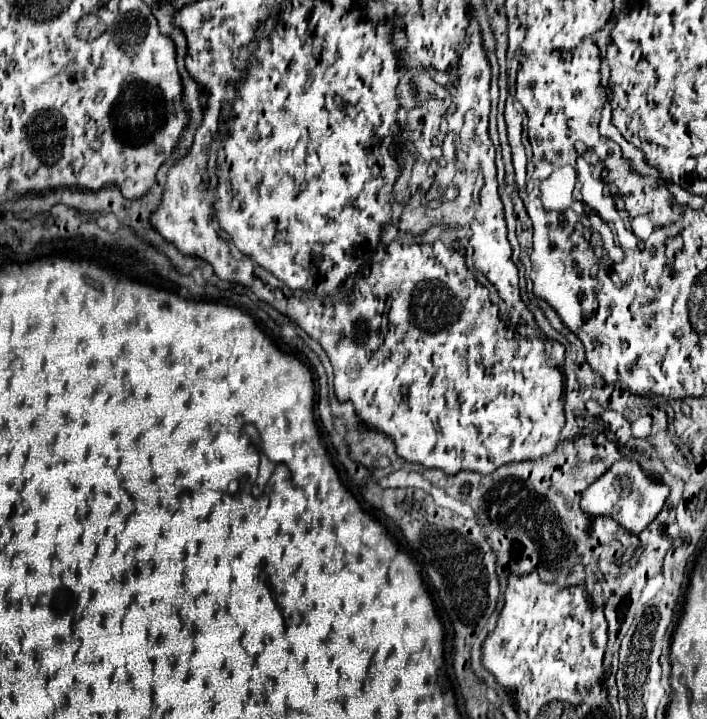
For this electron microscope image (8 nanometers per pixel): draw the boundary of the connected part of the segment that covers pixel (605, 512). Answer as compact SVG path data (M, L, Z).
M620 460L584 492L580 506L588 516L610 516L626 532L640 534L658 516L668 492L668 486L648 478L636 460Z

